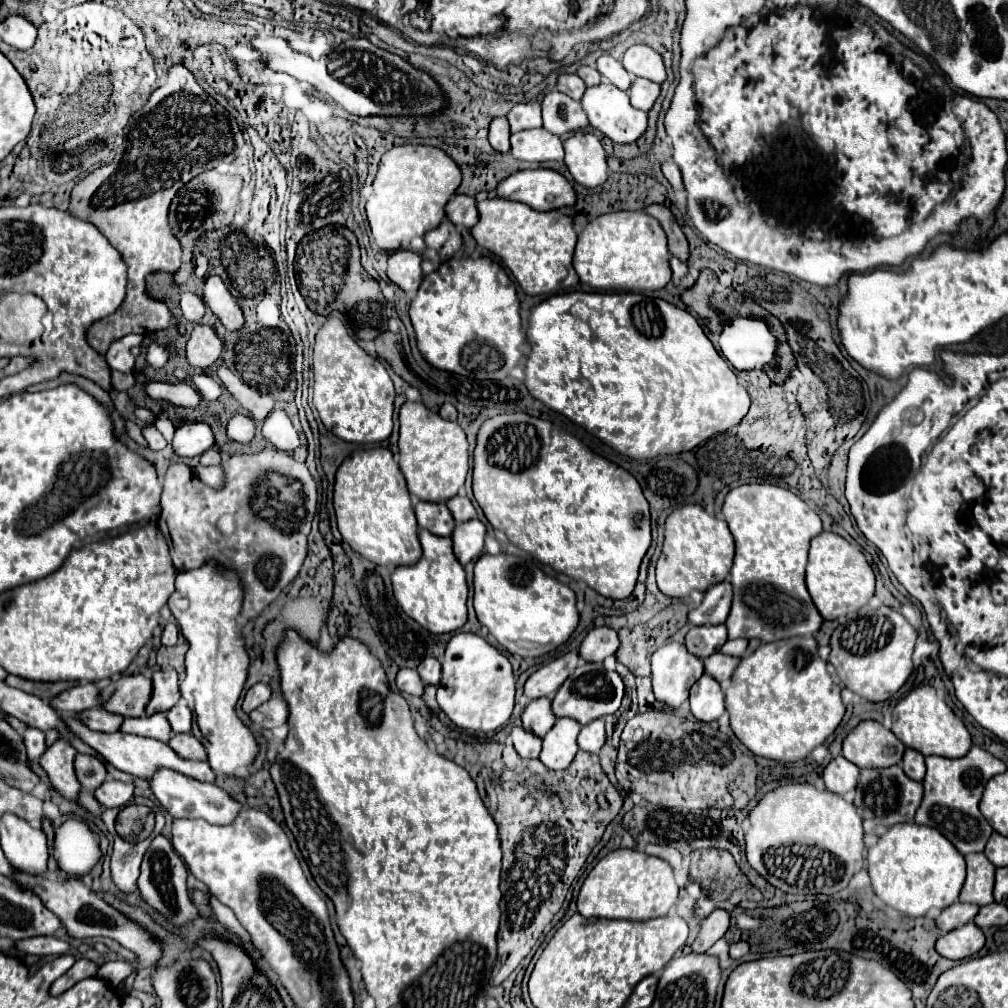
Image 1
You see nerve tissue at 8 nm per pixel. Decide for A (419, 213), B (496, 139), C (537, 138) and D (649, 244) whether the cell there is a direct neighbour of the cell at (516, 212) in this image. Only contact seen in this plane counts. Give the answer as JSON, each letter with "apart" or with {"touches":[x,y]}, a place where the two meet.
{"A":"apart","B":"apart","C":"apart","D":{"touches":[572,259]}}

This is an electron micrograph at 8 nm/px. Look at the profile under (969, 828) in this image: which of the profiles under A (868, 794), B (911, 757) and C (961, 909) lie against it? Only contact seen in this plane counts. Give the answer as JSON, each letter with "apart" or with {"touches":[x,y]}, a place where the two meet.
{"A":{"touches":[920,803]},"B":{"touches":[925,769]},"C":"apart"}

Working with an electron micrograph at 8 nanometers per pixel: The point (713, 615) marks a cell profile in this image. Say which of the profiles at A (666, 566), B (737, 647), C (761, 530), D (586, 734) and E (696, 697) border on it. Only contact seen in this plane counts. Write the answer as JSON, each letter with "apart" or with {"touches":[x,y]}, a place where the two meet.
{"A":{"touches":[716,583]},"B":"apart","C":{"touches":[731,600]},"D":"apart","E":"apart"}

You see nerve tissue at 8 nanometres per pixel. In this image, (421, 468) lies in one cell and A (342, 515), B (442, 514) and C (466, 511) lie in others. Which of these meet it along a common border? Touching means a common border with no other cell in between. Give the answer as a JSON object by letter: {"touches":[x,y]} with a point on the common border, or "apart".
{"A":{"touches":[404,478]},"B":{"touches":[430,501]},"C":{"touches":[454,495]}}

